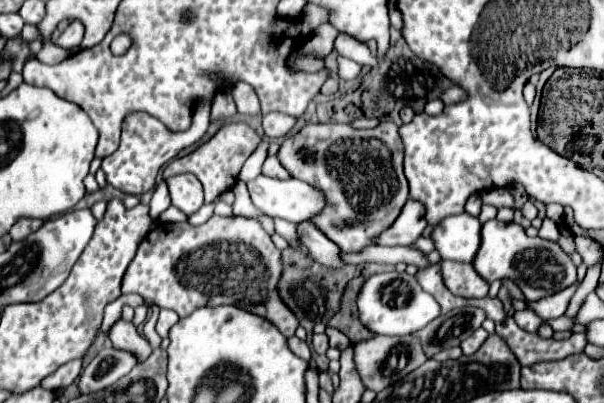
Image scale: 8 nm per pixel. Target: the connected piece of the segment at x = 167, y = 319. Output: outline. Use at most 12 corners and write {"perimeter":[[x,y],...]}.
{"perimeter":[[160,309],[156,331],[168,337],[170,327],[178,321],[172,309]]}

